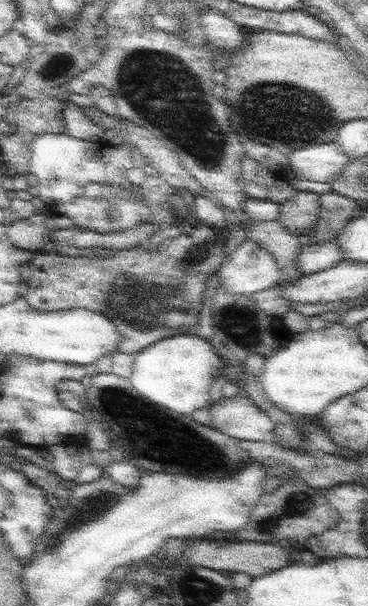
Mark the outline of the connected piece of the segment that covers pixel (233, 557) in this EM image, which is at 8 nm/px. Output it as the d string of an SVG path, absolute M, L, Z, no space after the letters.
M211 540L185 542L183 558L195 566L204 566L213 570L227 572L230 575L234 573L249 574L253 579L281 570L295 560L295 557L283 543L275 545L274 543L245 541L233 544L233 546L219 547L218 544L211 542Z

